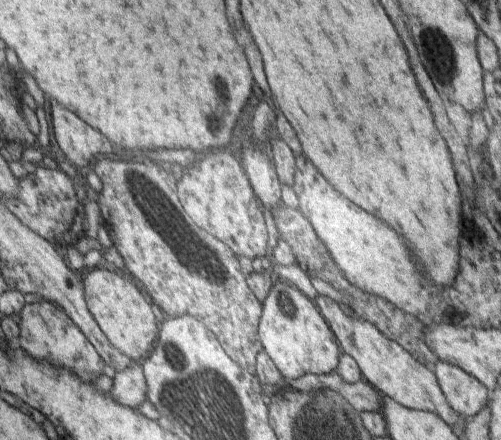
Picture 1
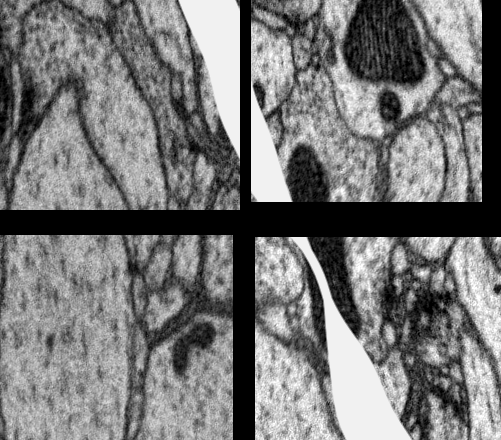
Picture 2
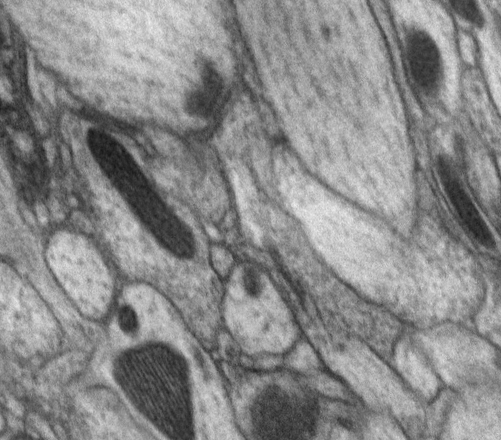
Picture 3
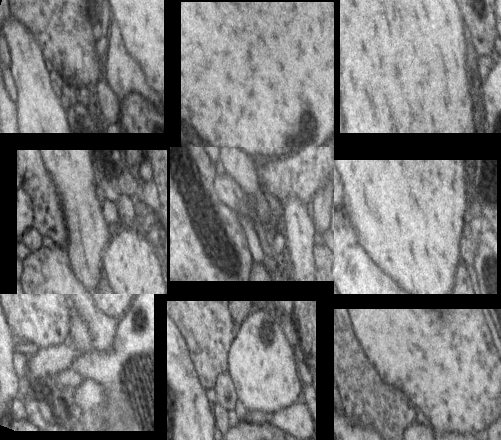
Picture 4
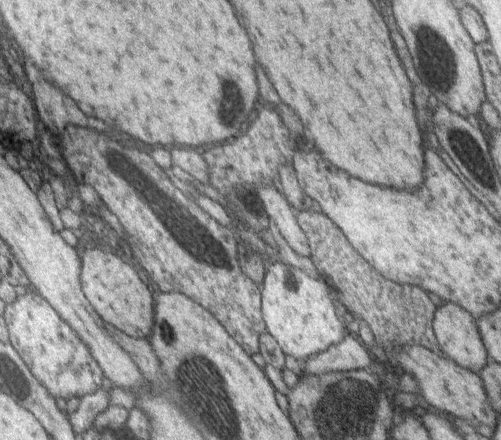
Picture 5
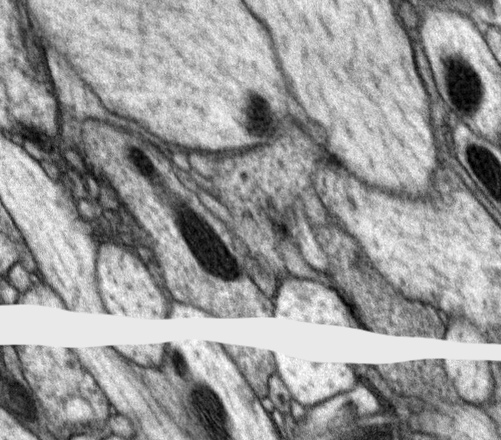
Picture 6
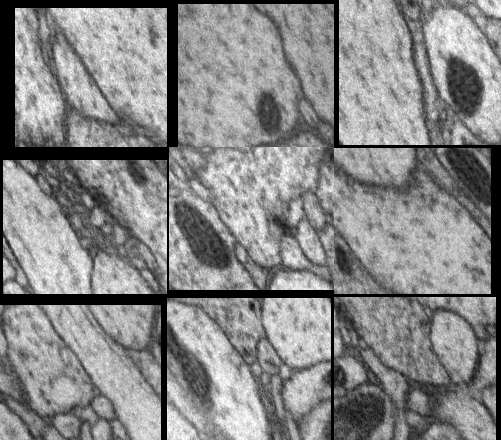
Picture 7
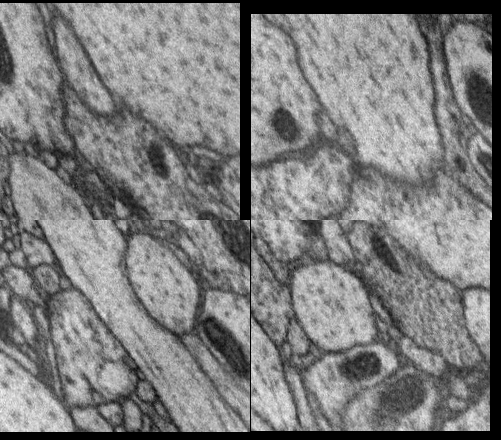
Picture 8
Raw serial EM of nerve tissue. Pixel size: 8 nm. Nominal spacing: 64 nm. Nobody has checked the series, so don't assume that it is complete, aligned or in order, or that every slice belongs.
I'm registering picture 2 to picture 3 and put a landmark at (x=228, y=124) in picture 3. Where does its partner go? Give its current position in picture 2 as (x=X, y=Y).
(x=176, y=299)

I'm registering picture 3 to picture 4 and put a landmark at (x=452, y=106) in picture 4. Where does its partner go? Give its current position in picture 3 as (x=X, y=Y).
(x=365, y=44)

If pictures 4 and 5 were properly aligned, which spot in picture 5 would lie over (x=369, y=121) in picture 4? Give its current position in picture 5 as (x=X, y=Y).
(x=294, y=75)

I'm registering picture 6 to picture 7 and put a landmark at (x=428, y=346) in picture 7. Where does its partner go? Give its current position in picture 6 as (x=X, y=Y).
(x=442, y=367)

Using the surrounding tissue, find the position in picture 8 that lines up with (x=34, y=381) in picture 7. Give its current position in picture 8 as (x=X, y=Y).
(x=77, y=366)

